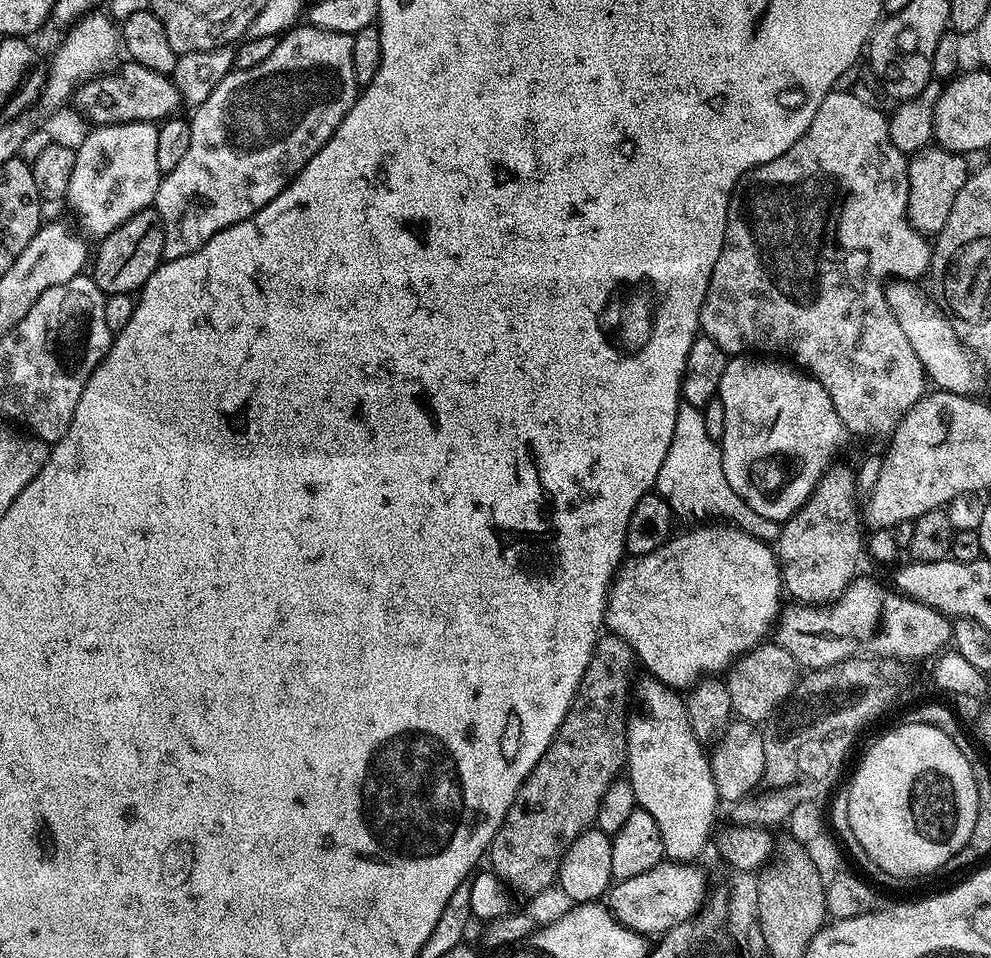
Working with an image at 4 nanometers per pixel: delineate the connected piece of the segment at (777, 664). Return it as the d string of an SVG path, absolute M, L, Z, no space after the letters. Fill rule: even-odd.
M775 642L757 644L755 648L736 657L731 667L727 669L726 683L730 690L733 713L753 726L767 721L796 689L797 679L796 659L781 644Z

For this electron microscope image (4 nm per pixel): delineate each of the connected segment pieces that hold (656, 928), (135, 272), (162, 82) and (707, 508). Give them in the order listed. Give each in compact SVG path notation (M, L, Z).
M665 859L634 878L617 880L606 896L606 903L616 920L641 934L648 932L671 933L680 924L691 920L709 899L708 880L704 872L692 862Z
M155 207L143 208L134 214L118 230L99 241L100 249L95 249L94 263L90 268L90 275L105 297L112 295L126 295L139 293L140 289L154 274L154 270L164 260L164 227L162 218Z
M124 62L120 68L120 76L97 74L83 81L71 97L71 107L77 110L89 125L129 124L135 120L163 122L173 115L176 106L181 103L180 95L168 76L158 74L154 70L146 70L146 66Z
M681 403L675 416L674 436L667 447L665 461L658 472L655 491L668 501L673 513L688 518L718 516L726 518L733 527L740 528L751 537L758 538L767 545L773 545L781 537L783 525L762 517L743 502L730 486L722 469L719 443L710 438L706 431L703 411L689 404Z

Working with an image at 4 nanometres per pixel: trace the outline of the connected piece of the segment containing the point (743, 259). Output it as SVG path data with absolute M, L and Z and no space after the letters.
M830 91L826 98L822 98L822 106L818 106L814 122L806 126L806 134L802 134L802 138L798 138L798 142L794 142L786 154L778 154L778 158L752 168L734 186L732 196L728 199L722 254L718 254L718 262L714 262L714 274L710 274L710 286L702 302L700 332L718 342L720 349L727 352L729 357L741 354L779 354L787 358L795 367L814 377L824 387L826 394L830 394L830 402L834 402L834 410L838 410L838 418L845 433L888 438L904 414L926 395L926 377L922 362L918 362L918 354L914 354L906 334L902 334L902 326L886 302L886 281L889 278L919 281L919 276L929 271L932 250L929 241L908 220L909 157L900 152L898 146L894 146L888 129L888 116L880 113L874 105L867 104L862 97L840 91Z

